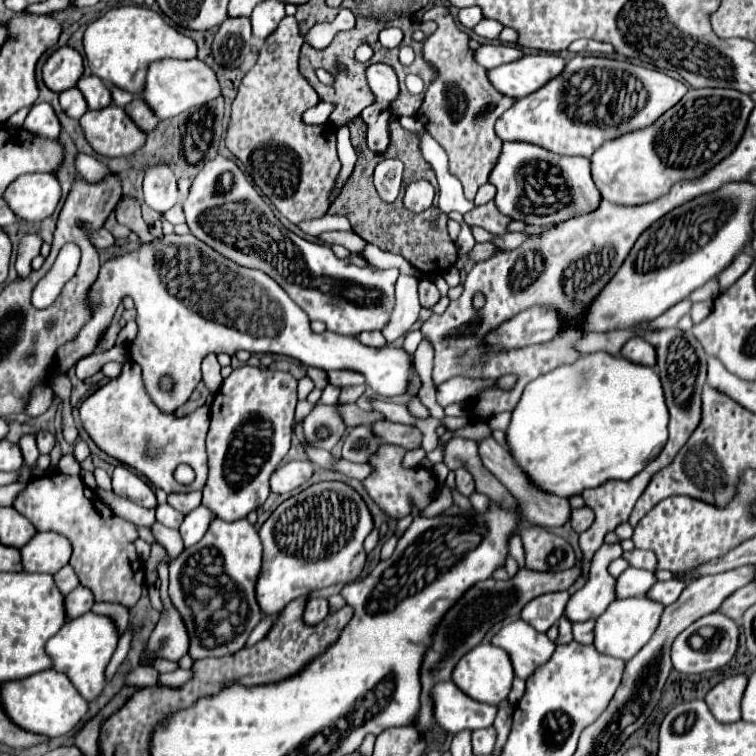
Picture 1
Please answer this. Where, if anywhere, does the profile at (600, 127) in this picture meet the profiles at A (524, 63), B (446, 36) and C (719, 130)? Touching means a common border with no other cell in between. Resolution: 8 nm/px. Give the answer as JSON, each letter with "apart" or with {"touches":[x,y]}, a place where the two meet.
{"A":{"touches":[543,85]},"B":{"touches":[497,120]},"C":{"touches":[641,128]}}

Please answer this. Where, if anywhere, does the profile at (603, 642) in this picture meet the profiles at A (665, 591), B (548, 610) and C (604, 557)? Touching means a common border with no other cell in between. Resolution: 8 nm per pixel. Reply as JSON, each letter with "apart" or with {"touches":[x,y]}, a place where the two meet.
{"A":{"touches":[655,600]},"B":"apart","C":{"touches":[606,609]}}

